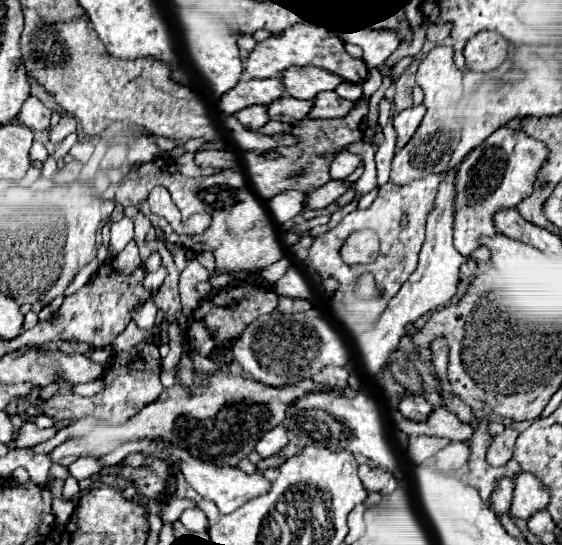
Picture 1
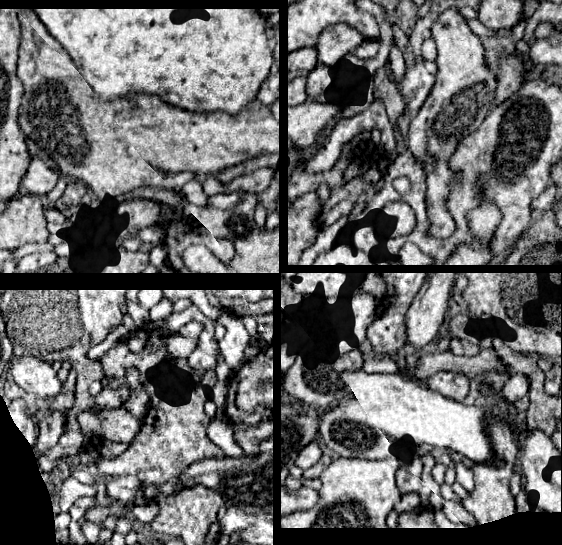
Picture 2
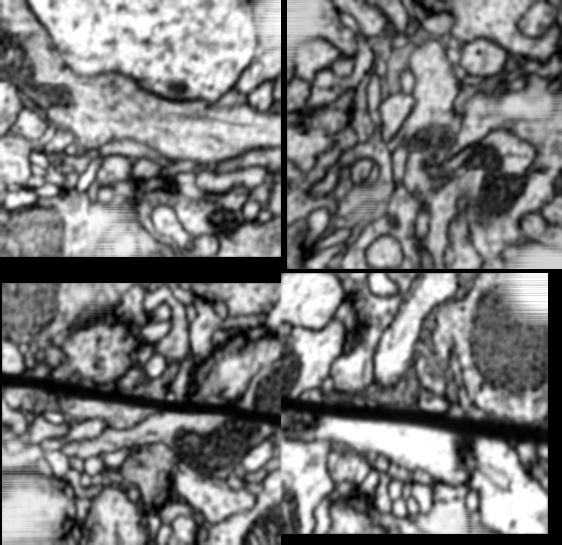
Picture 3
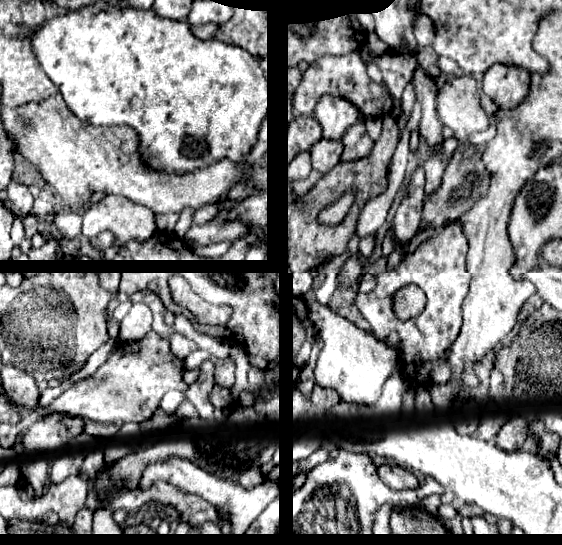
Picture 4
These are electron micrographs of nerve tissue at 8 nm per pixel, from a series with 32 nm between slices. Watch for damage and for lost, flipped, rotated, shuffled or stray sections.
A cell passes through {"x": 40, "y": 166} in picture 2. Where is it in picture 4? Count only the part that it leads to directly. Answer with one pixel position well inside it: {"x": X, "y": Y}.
{"x": 19, "y": 195}

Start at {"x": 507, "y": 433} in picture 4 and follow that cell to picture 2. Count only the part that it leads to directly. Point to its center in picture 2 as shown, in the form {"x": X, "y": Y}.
{"x": 518, "y": 386}

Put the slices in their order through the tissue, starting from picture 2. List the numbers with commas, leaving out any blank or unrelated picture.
2, 3, 1, 4

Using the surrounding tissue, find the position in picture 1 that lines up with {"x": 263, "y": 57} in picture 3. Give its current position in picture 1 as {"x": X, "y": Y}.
{"x": 250, "y": 84}

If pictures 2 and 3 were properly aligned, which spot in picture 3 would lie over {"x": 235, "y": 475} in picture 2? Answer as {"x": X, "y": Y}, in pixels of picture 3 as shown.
{"x": 192, "y": 434}

